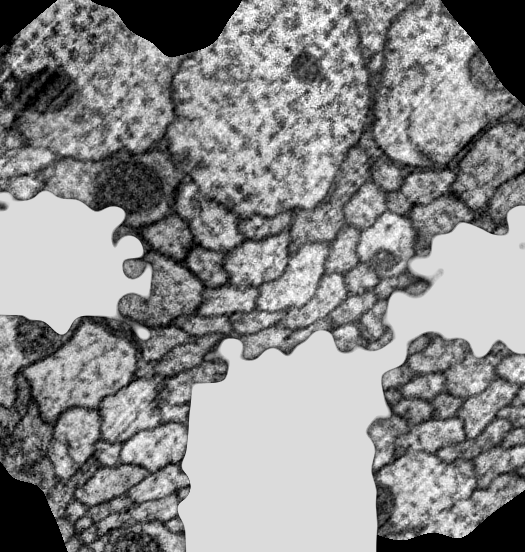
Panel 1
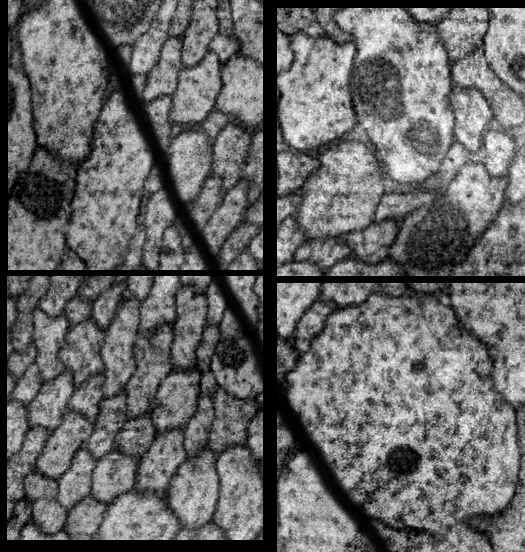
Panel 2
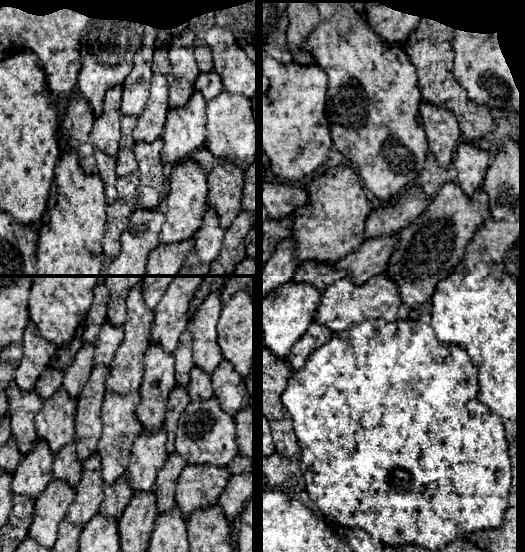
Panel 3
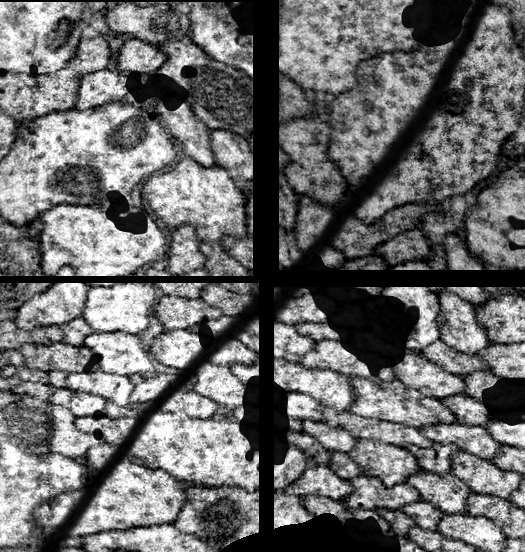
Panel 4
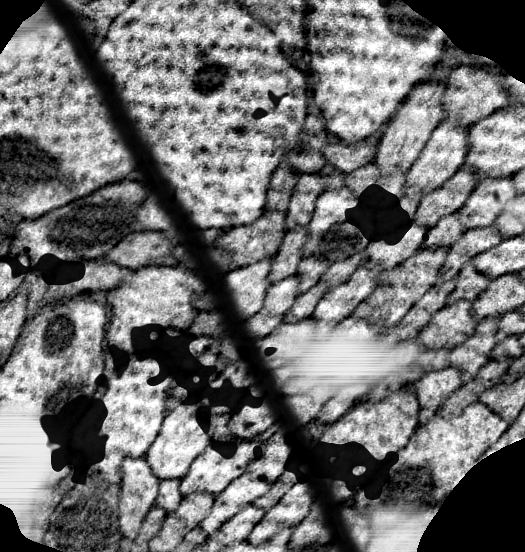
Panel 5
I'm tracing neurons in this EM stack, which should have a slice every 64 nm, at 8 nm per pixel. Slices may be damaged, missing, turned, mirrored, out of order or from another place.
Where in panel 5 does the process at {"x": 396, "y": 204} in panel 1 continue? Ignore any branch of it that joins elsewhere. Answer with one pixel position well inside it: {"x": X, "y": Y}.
{"x": 331, "y": 178}

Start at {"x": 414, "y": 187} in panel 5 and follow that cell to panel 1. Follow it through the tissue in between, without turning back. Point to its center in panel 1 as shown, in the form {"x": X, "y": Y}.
{"x": 523, "y": 196}

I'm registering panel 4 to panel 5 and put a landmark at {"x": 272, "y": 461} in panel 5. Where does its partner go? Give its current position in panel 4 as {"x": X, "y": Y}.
{"x": 143, "y": 390}

